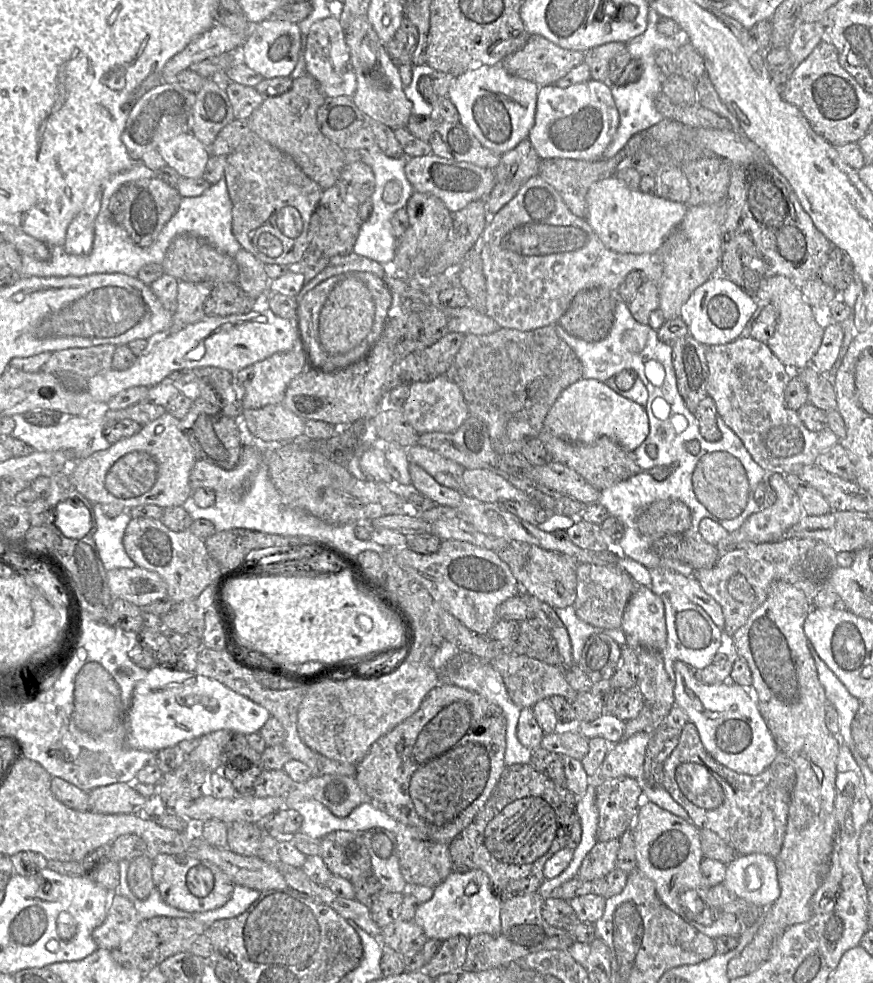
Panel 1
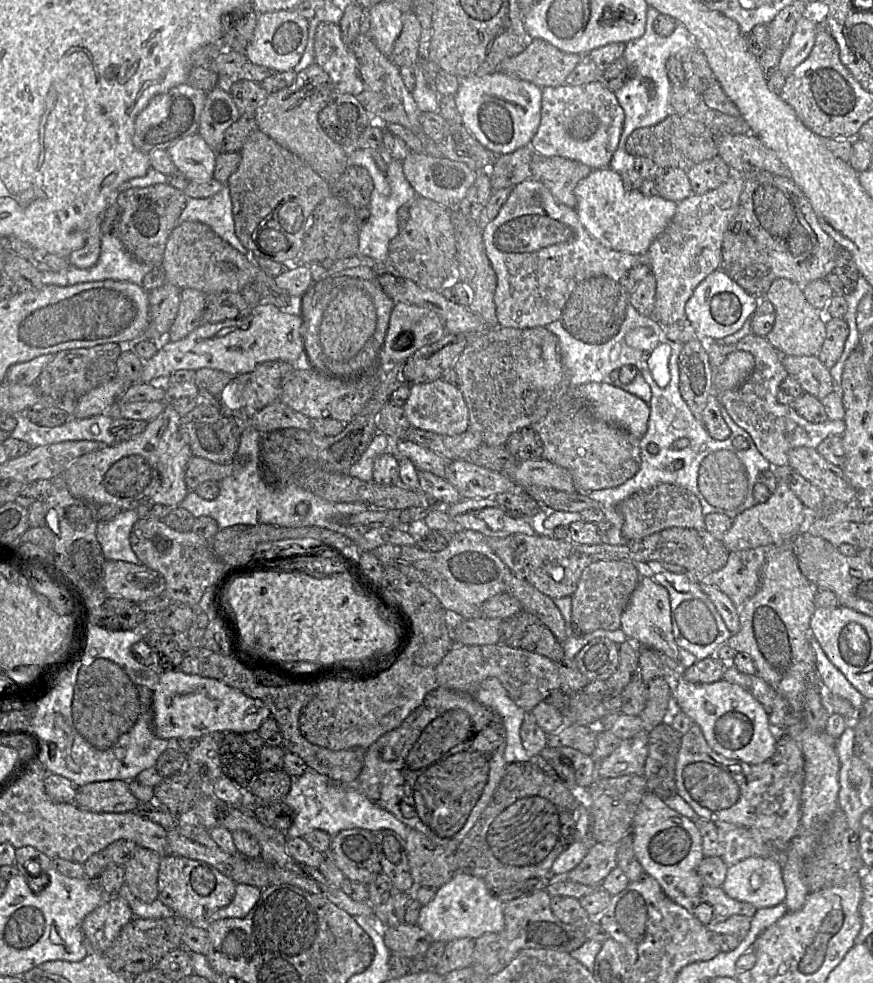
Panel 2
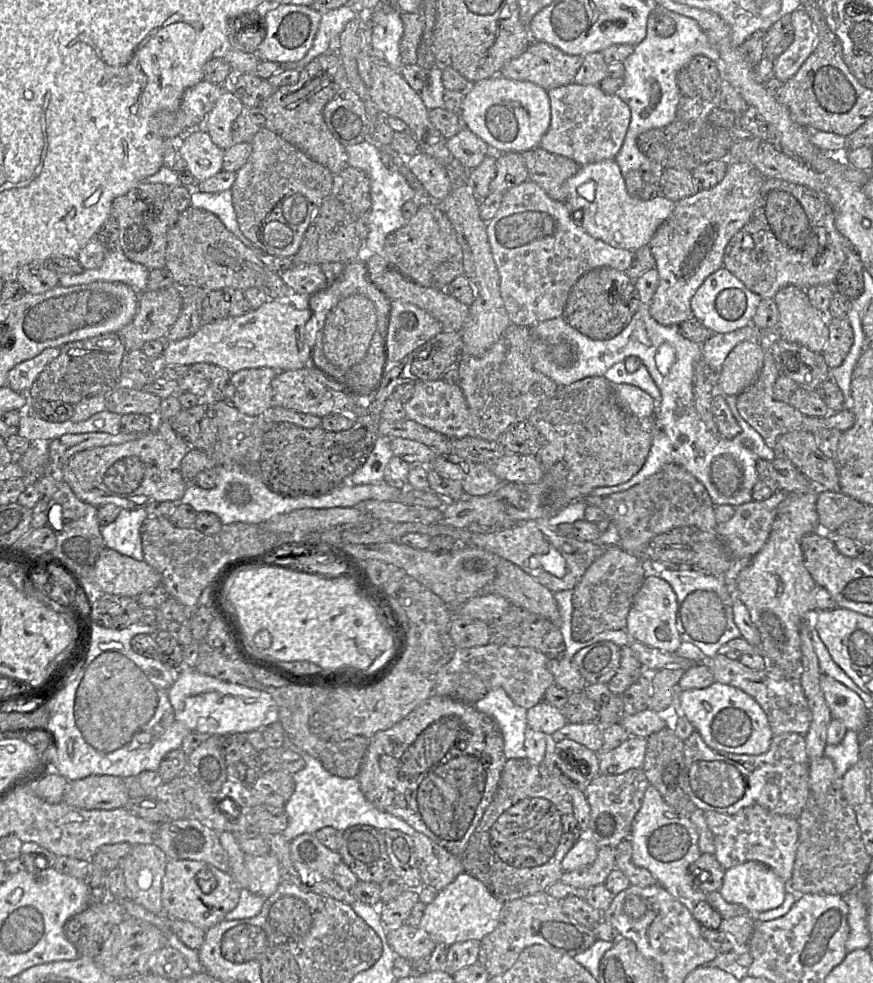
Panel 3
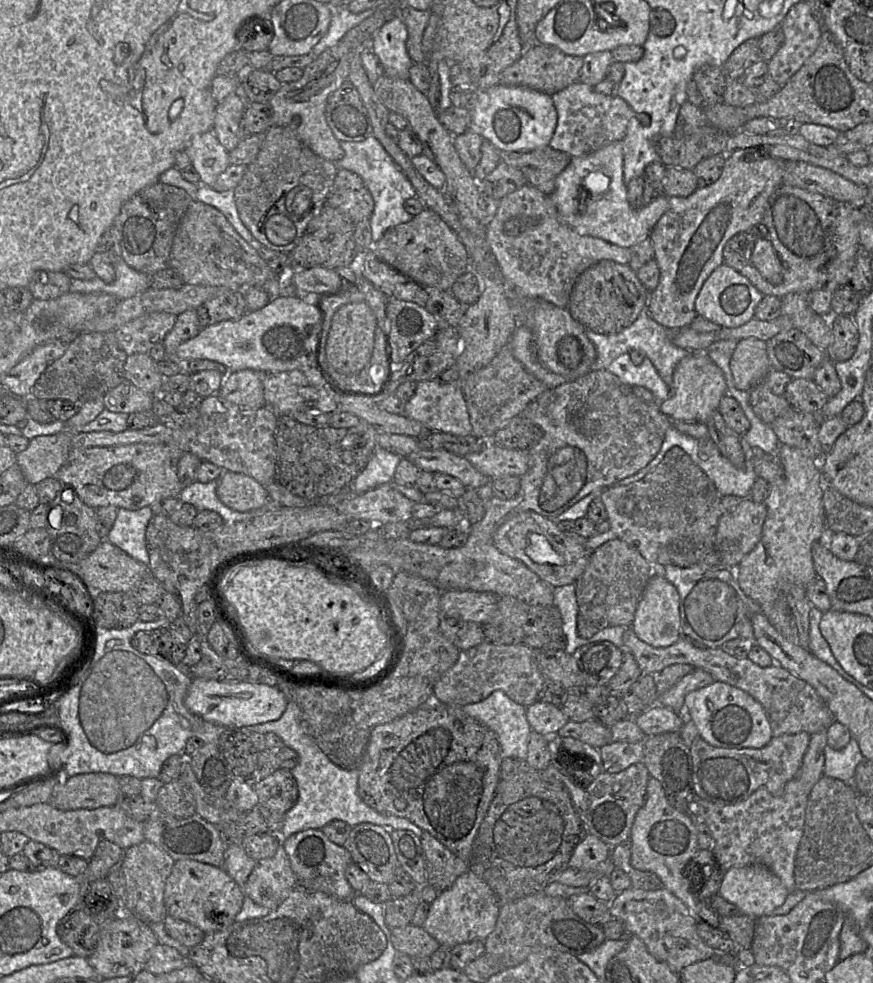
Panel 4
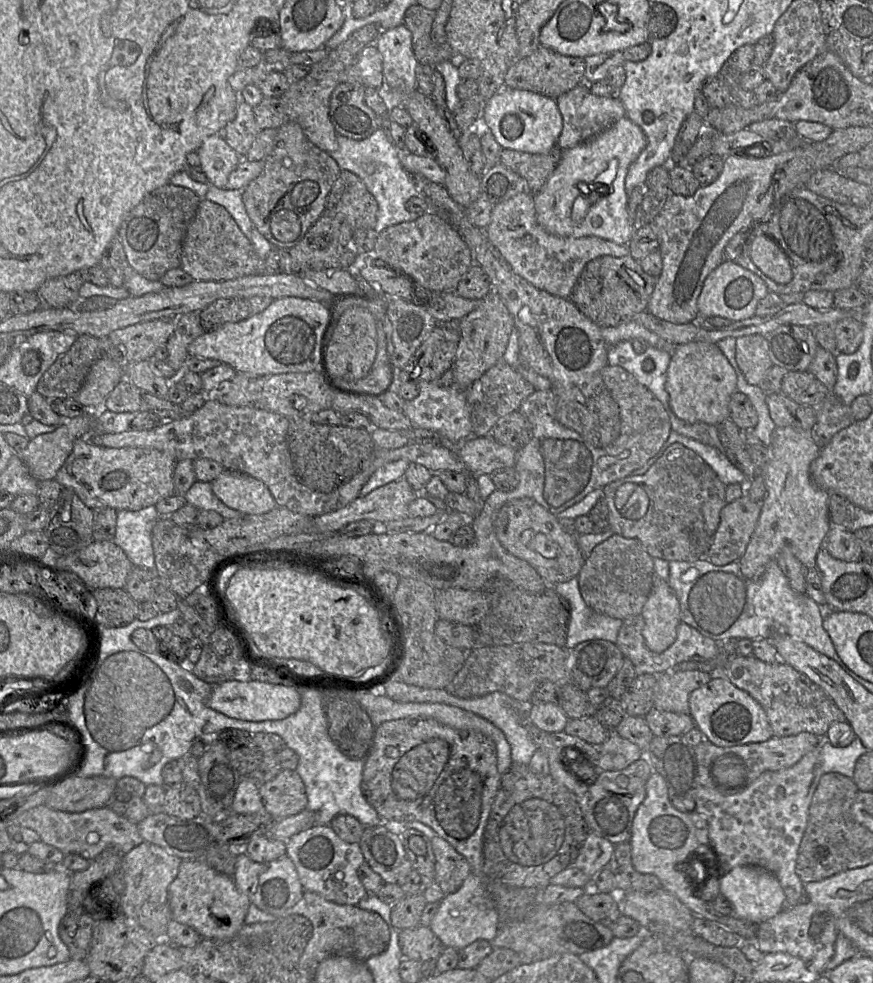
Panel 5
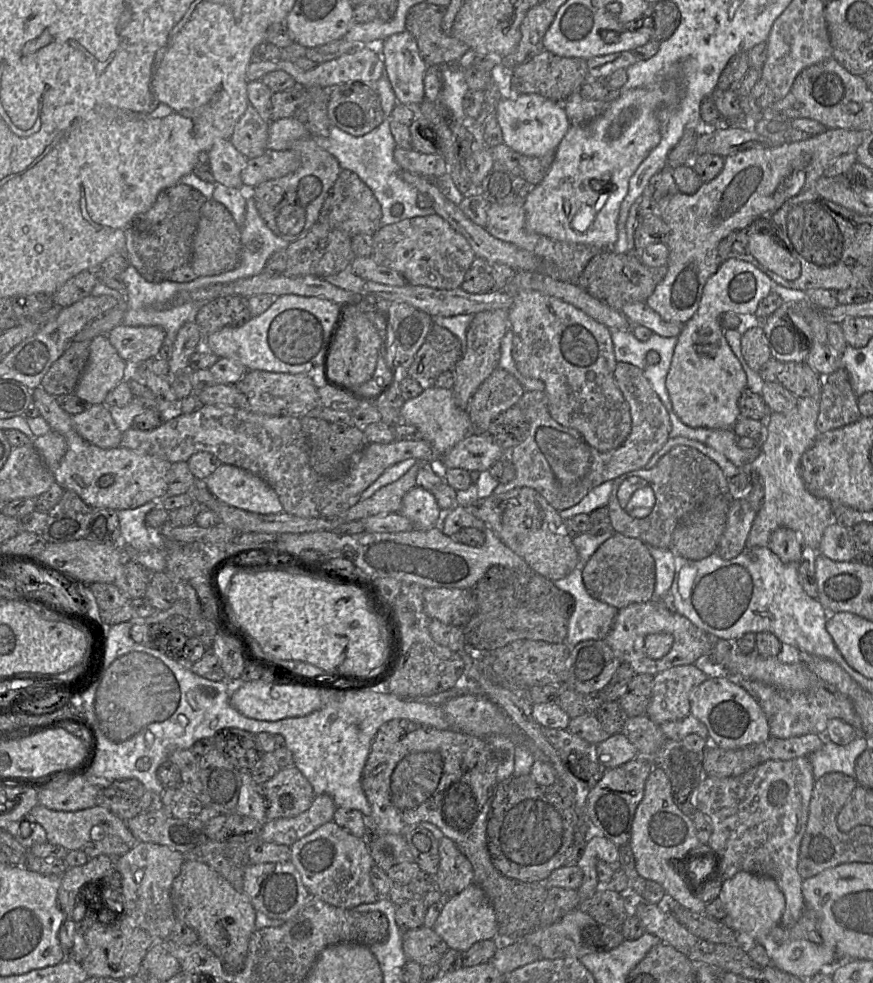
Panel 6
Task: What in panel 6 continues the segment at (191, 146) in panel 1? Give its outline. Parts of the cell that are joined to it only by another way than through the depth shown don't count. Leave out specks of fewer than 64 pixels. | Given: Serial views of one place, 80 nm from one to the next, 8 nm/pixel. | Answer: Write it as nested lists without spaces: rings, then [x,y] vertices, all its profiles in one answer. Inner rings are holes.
[[[229,139],[218,140],[208,153],[215,184],[231,188],[243,186],[241,173],[248,159],[235,148]]]

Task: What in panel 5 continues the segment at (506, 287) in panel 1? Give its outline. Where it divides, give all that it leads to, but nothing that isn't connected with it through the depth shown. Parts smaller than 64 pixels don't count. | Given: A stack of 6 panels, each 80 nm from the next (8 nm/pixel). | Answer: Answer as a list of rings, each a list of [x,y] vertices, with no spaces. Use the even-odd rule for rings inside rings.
[[[525,192],[495,204],[485,235],[514,273],[531,285],[553,296],[569,299],[578,276],[586,264],[601,256],[617,258],[629,254],[626,245],[598,237],[566,238],[550,234],[537,221],[534,194]]]

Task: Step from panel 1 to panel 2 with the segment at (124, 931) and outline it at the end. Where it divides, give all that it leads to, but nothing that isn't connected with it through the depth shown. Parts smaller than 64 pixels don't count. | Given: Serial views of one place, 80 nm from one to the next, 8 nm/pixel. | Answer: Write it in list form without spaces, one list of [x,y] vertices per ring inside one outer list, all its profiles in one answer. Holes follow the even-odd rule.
[[[107,896],[84,918],[81,925],[88,953],[104,953],[121,929],[133,918],[133,912],[124,899],[119,896]]]

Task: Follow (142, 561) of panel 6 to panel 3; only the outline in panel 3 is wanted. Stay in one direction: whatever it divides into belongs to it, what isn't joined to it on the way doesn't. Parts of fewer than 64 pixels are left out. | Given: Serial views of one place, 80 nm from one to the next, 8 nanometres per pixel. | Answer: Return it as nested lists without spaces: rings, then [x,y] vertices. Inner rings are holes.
[[[145,508],[121,509],[112,523],[101,527],[105,547],[137,561],[144,561],[140,526],[147,517]]]

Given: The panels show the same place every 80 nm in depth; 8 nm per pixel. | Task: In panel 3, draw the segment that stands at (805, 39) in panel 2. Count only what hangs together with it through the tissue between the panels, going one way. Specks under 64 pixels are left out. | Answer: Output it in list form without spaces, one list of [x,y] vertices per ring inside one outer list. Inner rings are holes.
[[[798,8],[791,13],[791,19],[794,29],[793,41],[774,59],[774,75],[782,82],[797,73],[817,45],[816,30],[807,12]]]

